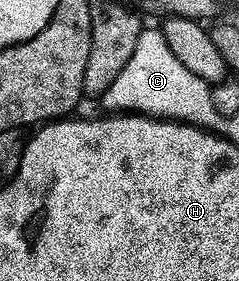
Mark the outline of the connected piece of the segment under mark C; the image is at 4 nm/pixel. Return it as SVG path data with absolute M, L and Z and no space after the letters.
M144 28L137 39L137 47L125 63L121 75L101 95L104 110L138 111L143 115L162 117L172 121L185 121L188 125L197 125L200 129L210 130L217 114L211 98L212 86L202 81L193 71L189 71L174 57L173 51L165 43L158 28Z

